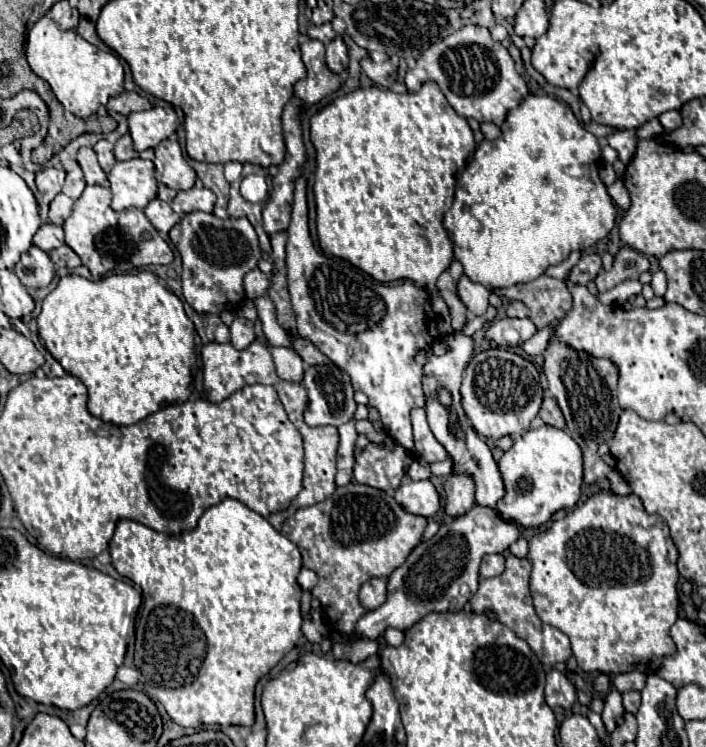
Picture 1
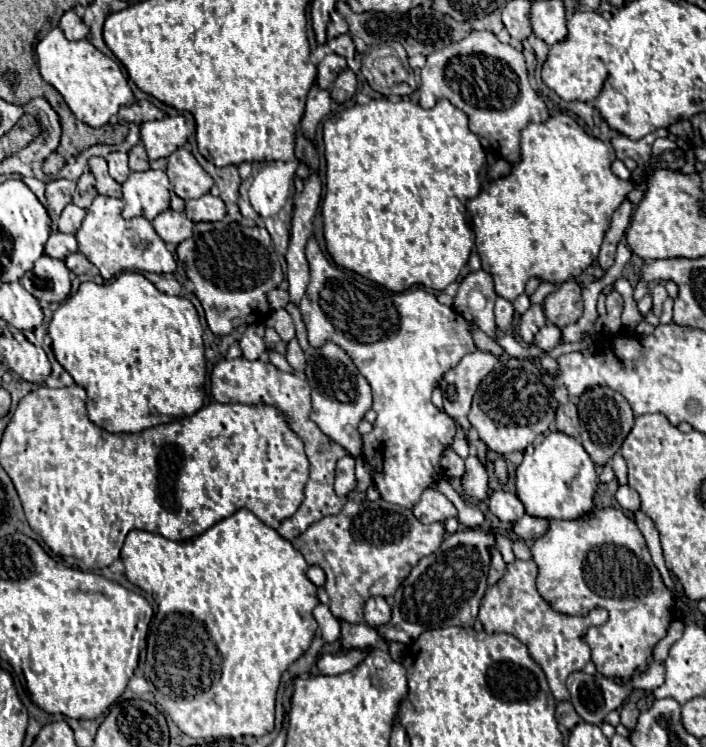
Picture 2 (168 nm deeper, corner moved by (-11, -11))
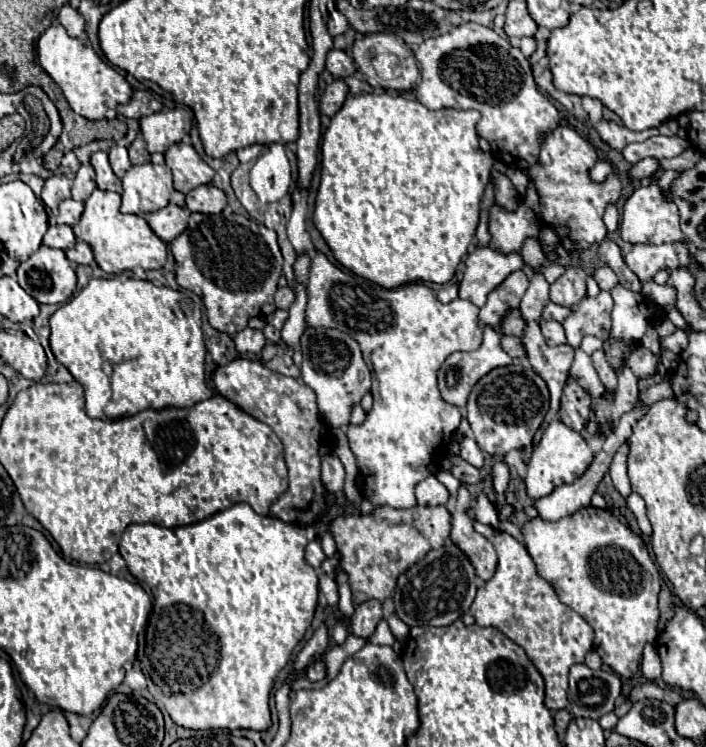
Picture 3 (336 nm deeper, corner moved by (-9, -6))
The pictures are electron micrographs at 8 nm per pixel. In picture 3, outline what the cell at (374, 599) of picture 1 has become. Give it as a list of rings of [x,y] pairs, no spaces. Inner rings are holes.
[[[370,599],[356,607],[350,621],[350,631],[358,637],[368,639],[380,621],[382,621],[382,603],[378,599]]]

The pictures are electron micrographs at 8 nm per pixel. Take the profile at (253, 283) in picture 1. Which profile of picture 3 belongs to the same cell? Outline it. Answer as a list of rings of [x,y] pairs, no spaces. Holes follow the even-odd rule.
[[[280,287],[274,295],[274,301],[276,301],[278,309],[288,309],[290,303],[294,301],[294,291],[290,287]]]

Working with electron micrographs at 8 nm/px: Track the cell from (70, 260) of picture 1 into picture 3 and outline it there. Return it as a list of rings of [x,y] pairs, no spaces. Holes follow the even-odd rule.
[[[78,241],[70,251],[68,251],[68,259],[76,265],[92,265],[94,263],[94,257],[92,257],[92,249],[84,243],[84,241]]]

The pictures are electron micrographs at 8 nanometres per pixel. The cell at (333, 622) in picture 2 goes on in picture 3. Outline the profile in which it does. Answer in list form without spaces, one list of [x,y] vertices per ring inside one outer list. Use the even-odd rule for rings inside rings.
[[[322,575],[318,587],[320,587],[320,593],[322,593],[324,605],[326,607],[334,607],[338,603],[338,585],[336,585],[336,581],[330,579],[328,575]]]

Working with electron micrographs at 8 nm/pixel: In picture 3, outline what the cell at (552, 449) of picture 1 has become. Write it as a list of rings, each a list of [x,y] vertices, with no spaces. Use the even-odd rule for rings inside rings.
[[[552,421],[546,431],[542,433],[540,443],[534,447],[532,457],[528,461],[528,473],[526,473],[526,493],[532,499],[540,499],[550,495],[556,487],[560,485],[568,485],[574,483],[592,463],[592,451],[586,445],[584,437],[580,433],[576,433],[574,429],[566,427],[562,421]]]

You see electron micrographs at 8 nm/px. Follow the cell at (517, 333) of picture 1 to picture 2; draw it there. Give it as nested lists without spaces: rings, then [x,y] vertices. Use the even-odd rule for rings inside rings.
[[[548,322],[548,324],[536,334],[536,340],[534,340],[534,344],[536,344],[540,350],[544,350],[544,352],[554,350],[560,342],[562,342],[562,330],[556,328],[552,322]]]

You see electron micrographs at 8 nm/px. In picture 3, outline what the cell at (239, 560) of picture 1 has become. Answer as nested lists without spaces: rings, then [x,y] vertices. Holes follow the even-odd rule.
[[[236,503],[200,523],[184,525],[176,529],[158,527],[152,523],[144,525],[128,525],[120,539],[120,555],[124,557],[128,571],[142,583],[146,583],[154,595],[154,607],[148,619],[146,627],[146,657],[150,659],[156,673],[164,679],[164,685],[160,693],[154,693],[154,697],[164,705],[172,721],[186,729],[254,729],[254,731],[266,731],[270,727],[270,691],[274,685],[274,679],[278,677],[280,669],[290,661],[290,655],[294,647],[304,637],[306,629],[312,623],[316,601],[318,601],[318,575],[316,571],[304,561],[304,547],[308,541],[312,541],[318,534],[324,533],[327,526],[339,517],[346,503],[334,503],[330,510],[314,525],[300,526],[296,523],[282,523],[280,519],[270,519],[264,515],[258,515],[252,511],[248,503]]]

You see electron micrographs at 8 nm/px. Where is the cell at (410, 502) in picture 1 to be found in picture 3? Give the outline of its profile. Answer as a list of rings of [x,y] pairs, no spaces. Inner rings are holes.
[[[430,475],[422,483],[418,483],[416,499],[420,507],[436,507],[436,505],[446,505],[450,493],[434,475]]]

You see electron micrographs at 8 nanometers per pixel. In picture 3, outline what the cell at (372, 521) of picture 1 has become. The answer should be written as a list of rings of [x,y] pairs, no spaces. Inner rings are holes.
[[[374,507],[372,513],[346,513],[330,523],[330,533],[336,541],[340,553],[340,563],[332,575],[346,573],[352,601],[360,605],[366,599],[384,601],[394,593],[396,579],[418,559],[422,559],[430,549],[442,547],[450,537],[450,513],[442,507]]]

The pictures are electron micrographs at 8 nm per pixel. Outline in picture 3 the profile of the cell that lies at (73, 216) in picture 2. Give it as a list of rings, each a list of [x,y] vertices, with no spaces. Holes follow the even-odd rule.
[[[64,199],[64,201],[60,203],[58,217],[56,217],[56,223],[74,227],[74,225],[78,223],[78,219],[80,219],[82,211],[84,211],[84,203],[80,203],[80,201],[74,201],[74,199]]]

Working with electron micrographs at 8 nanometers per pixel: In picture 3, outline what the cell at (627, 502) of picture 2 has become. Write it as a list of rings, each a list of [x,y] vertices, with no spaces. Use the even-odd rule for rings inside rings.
[[[630,493],[630,495],[624,499],[624,503],[626,503],[626,507],[634,513],[636,521],[638,521],[638,525],[640,525],[640,531],[642,531],[644,535],[652,535],[652,527],[650,527],[648,517],[646,517],[644,499],[642,499],[640,495],[636,495],[636,493]]]

